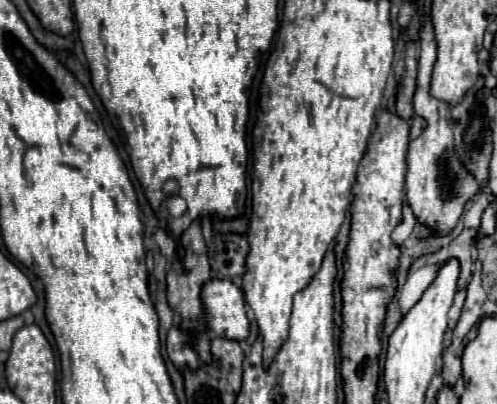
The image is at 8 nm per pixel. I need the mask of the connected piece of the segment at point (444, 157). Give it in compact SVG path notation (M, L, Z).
M422 16L420 22L422 28L420 28L420 56L418 56L418 84L414 94L414 112L426 120L426 128L408 146L408 174L406 174L408 204L412 206L414 216L420 222L434 226L438 234L446 234L456 226L466 200L470 200L478 192L478 182L474 180L474 176L466 172L466 168L458 162L454 154L454 140L448 118L450 104L430 96L432 68L436 64L436 40L430 16Z

